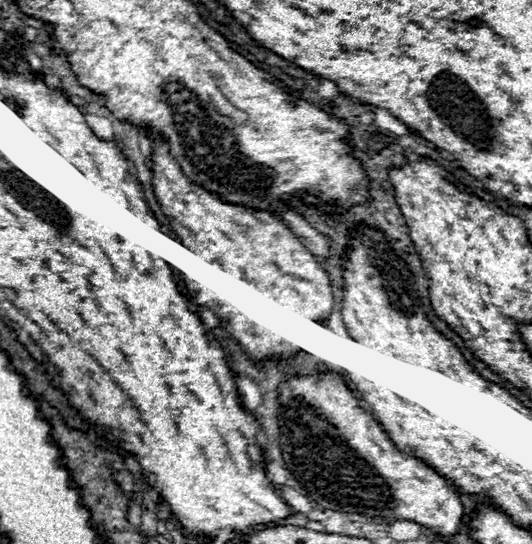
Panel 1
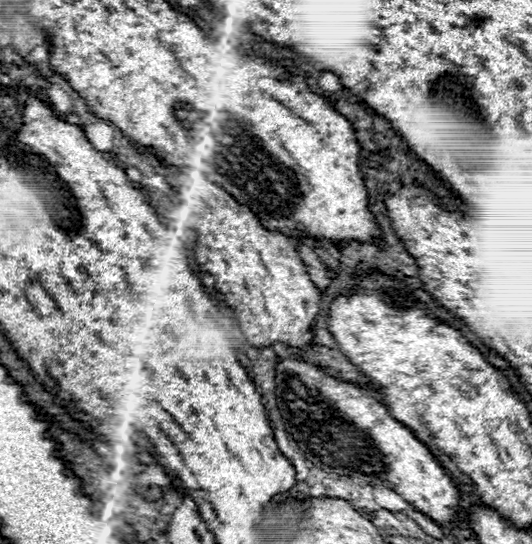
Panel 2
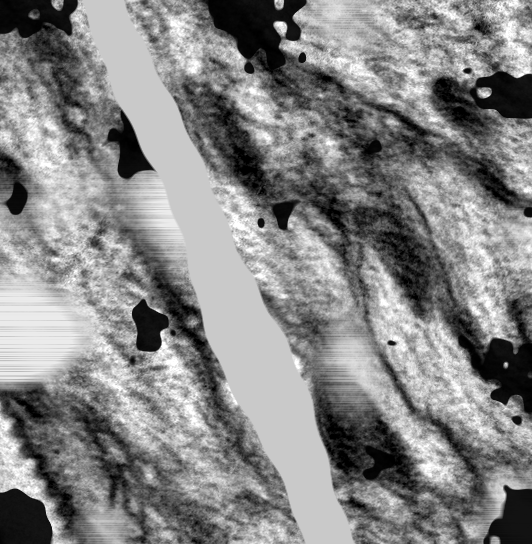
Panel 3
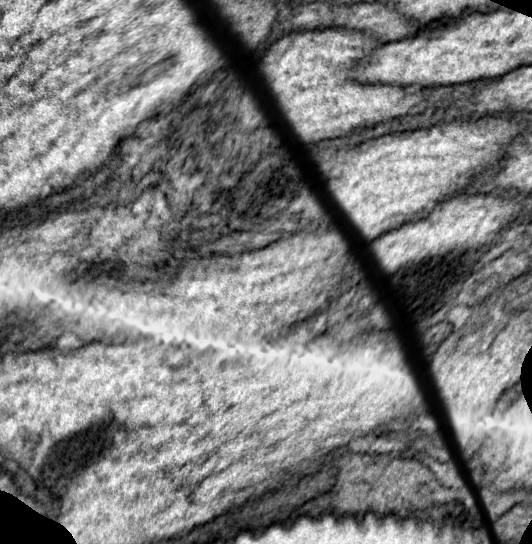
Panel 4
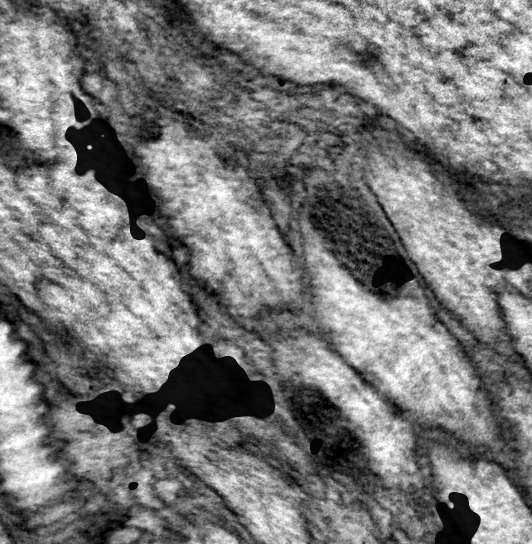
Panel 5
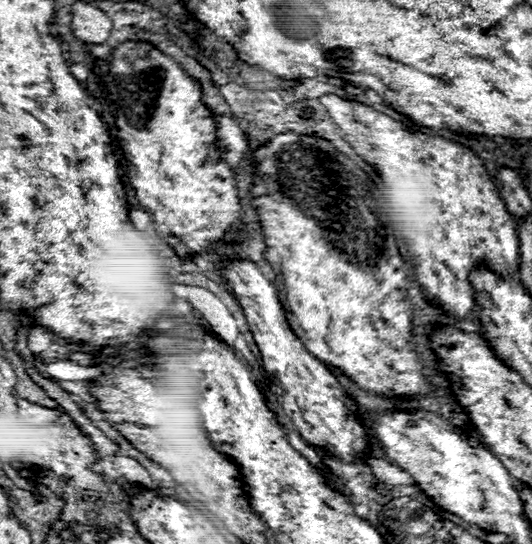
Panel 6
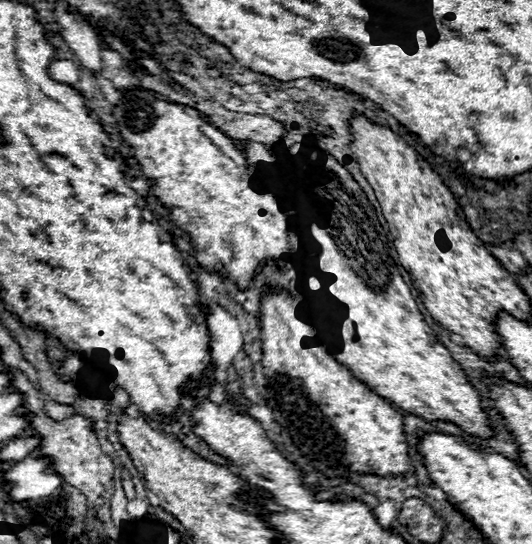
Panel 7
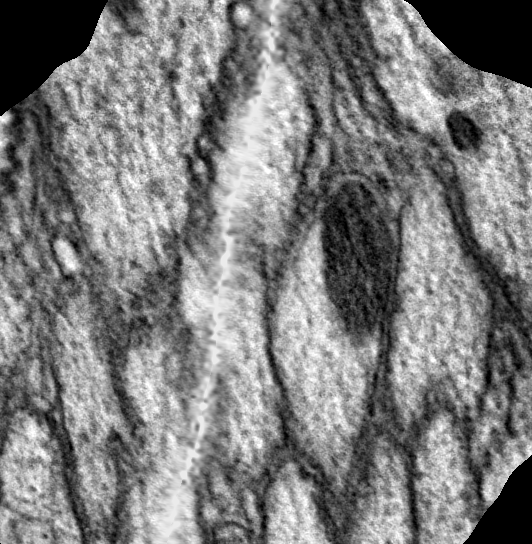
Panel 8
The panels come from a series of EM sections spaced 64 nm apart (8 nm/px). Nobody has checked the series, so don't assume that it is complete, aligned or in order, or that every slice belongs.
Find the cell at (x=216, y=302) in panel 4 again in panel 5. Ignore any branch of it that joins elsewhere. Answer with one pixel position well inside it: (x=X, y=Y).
(x=214, y=202)

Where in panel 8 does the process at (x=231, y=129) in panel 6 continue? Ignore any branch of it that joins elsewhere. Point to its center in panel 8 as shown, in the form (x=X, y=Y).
(x=321, y=158)

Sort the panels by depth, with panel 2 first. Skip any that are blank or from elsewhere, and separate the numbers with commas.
2, 1, 3, 4, 5, 7, 8, 6

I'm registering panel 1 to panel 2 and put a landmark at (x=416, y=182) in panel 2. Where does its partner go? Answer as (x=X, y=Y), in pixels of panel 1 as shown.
(x=428, y=167)

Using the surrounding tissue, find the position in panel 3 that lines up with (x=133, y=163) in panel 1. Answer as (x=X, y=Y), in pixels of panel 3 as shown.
(x=113, y=181)

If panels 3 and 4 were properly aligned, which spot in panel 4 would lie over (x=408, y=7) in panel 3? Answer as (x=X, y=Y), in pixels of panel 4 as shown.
(x=65, y=44)

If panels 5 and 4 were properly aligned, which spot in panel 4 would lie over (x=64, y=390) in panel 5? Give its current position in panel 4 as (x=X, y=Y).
(x=319, y=499)

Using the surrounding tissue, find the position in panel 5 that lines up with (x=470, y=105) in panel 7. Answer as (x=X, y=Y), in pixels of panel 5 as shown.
(x=473, y=113)

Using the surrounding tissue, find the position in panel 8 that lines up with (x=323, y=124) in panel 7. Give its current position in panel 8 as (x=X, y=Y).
(x=397, y=183)

